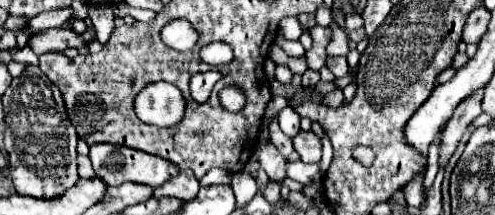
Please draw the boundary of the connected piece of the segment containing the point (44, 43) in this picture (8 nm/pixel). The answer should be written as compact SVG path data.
M64 29L38 31L36 35L30 37L30 47L36 55L50 53L50 51L64 51L66 47L74 47L74 49L78 49L80 55L88 55L86 41L80 35L76 35L74 31L64 31Z

